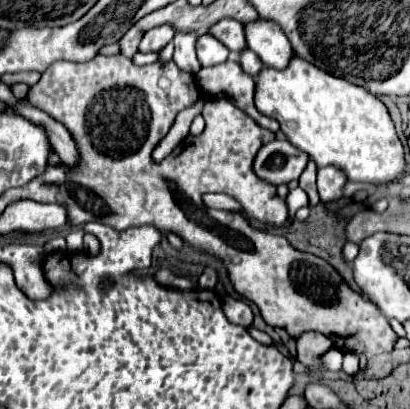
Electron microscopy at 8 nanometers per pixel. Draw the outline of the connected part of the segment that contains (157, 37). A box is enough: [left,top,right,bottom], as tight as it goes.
[140,25,174,53]

